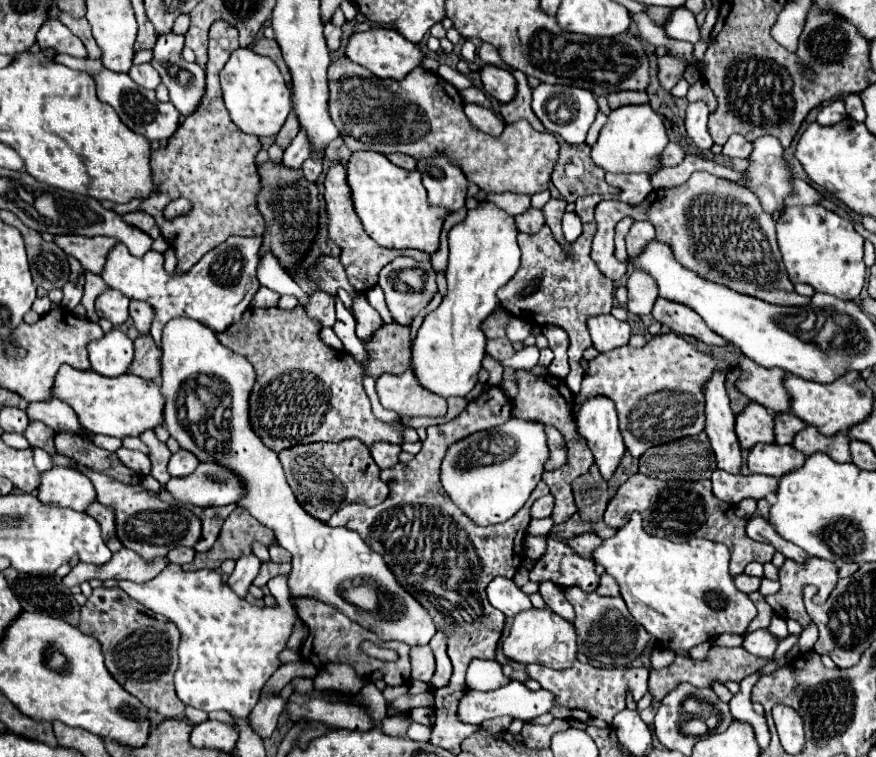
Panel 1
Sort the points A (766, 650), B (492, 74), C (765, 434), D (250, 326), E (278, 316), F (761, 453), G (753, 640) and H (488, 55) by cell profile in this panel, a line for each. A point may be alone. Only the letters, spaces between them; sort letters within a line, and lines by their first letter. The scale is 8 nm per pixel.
A G
B
C
D E
F
H

